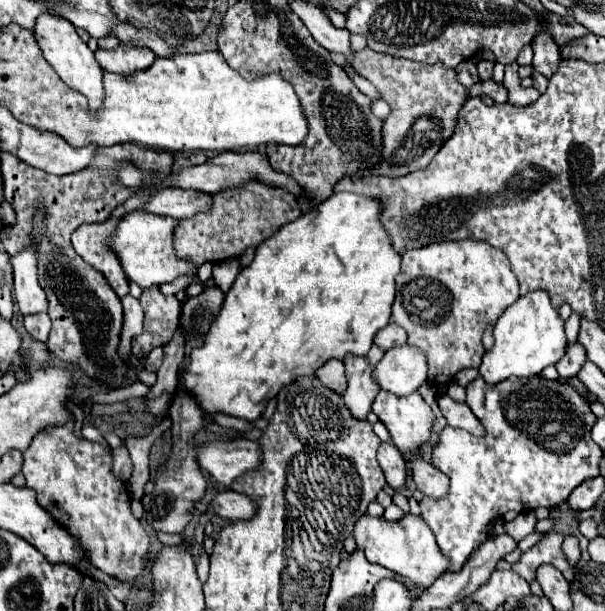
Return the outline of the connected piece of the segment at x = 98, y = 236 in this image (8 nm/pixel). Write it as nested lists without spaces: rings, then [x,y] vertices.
[[[108,219],[102,223],[86,223],[74,231],[72,245],[74,245],[74,251],[86,263],[90,263],[96,271],[100,271],[106,277],[114,293],[118,297],[124,297],[128,293],[126,273],[122,271],[122,267],[118,267],[118,261],[114,259],[114,255],[110,255],[110,251],[102,247],[102,239],[106,239],[106,235],[110,235],[110,231],[114,231],[116,225],[118,225],[118,219]]]

